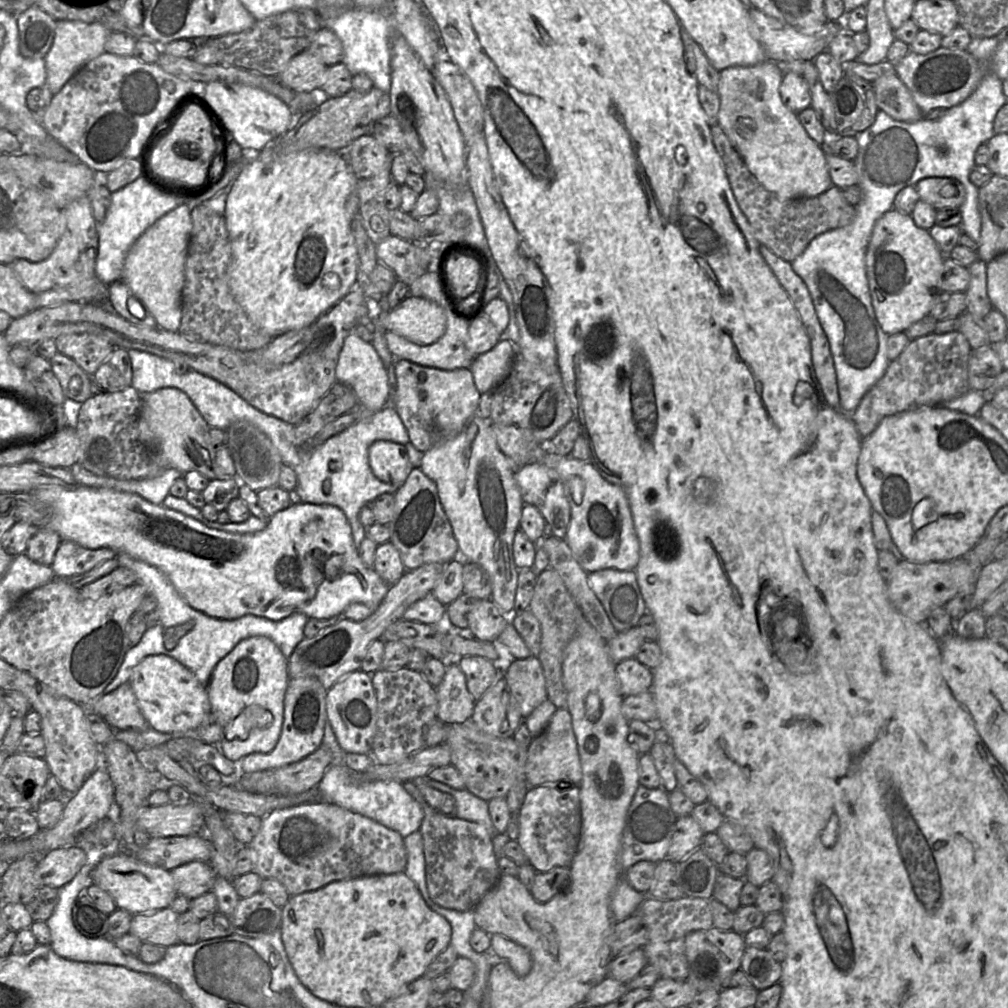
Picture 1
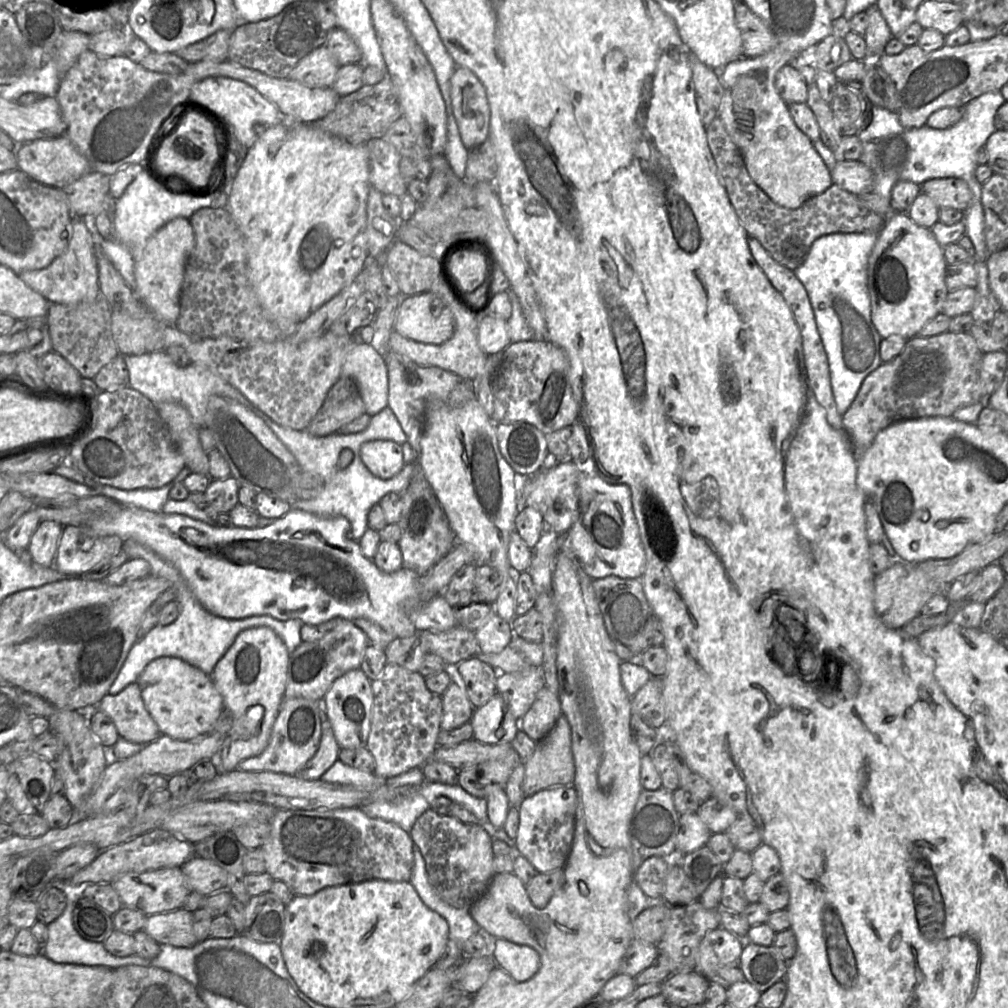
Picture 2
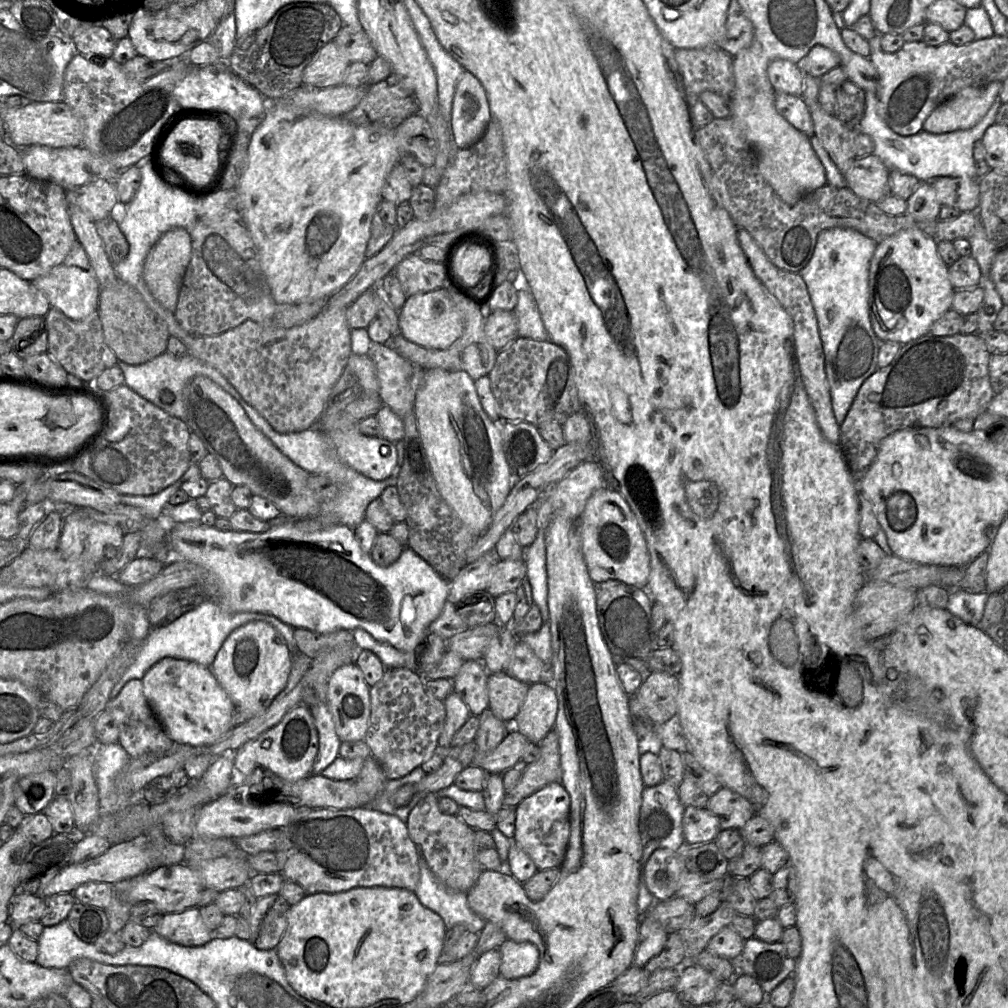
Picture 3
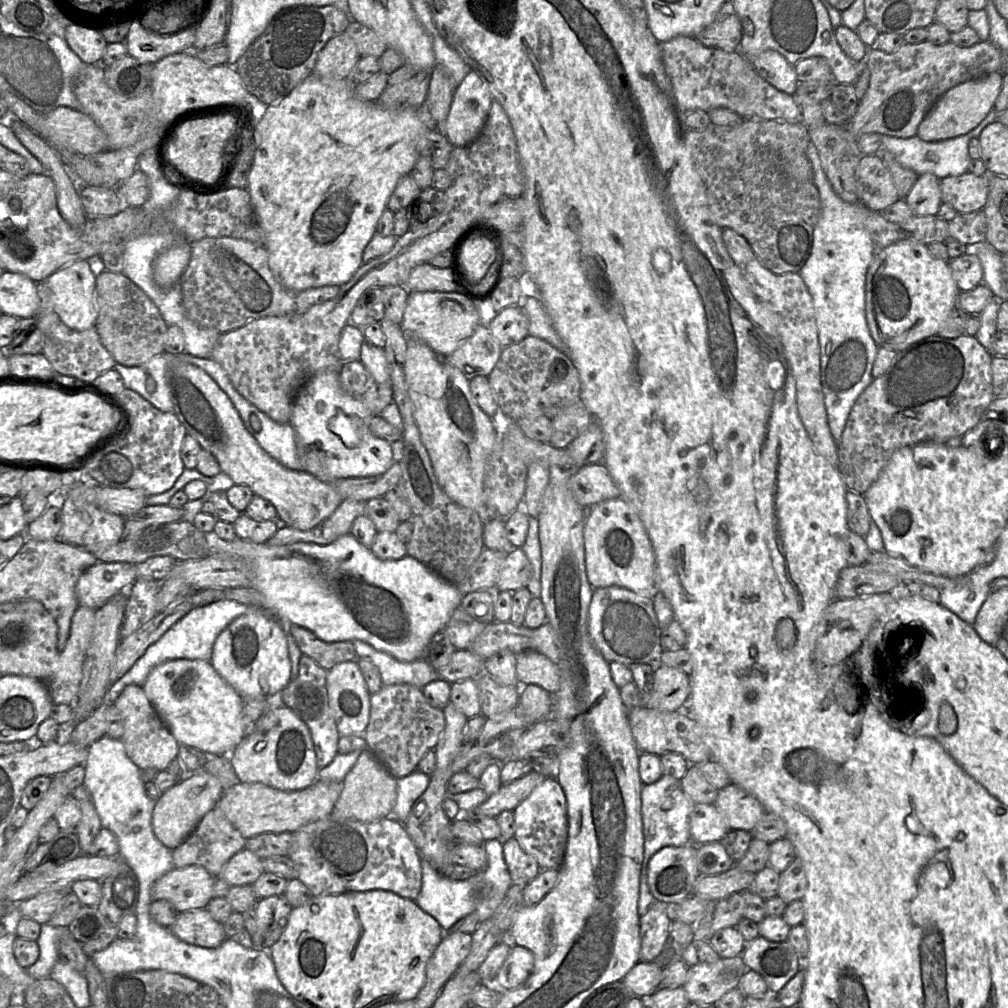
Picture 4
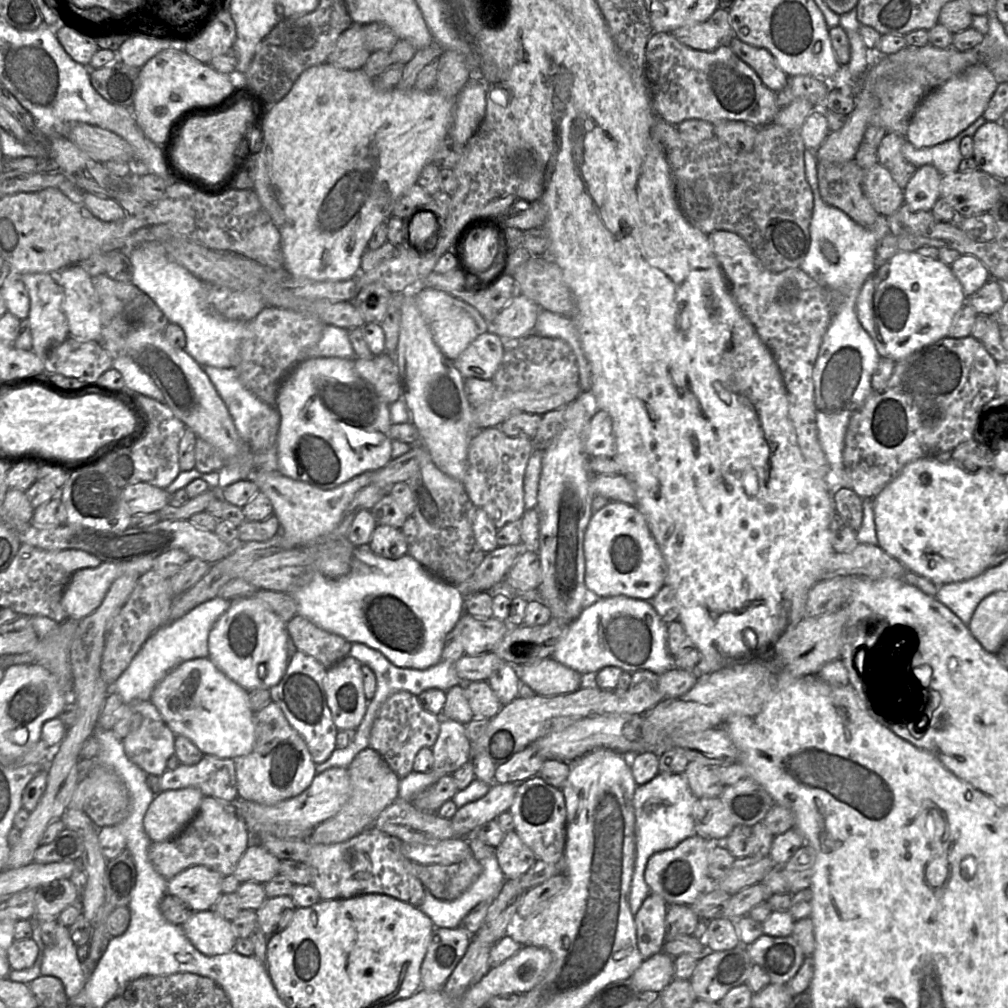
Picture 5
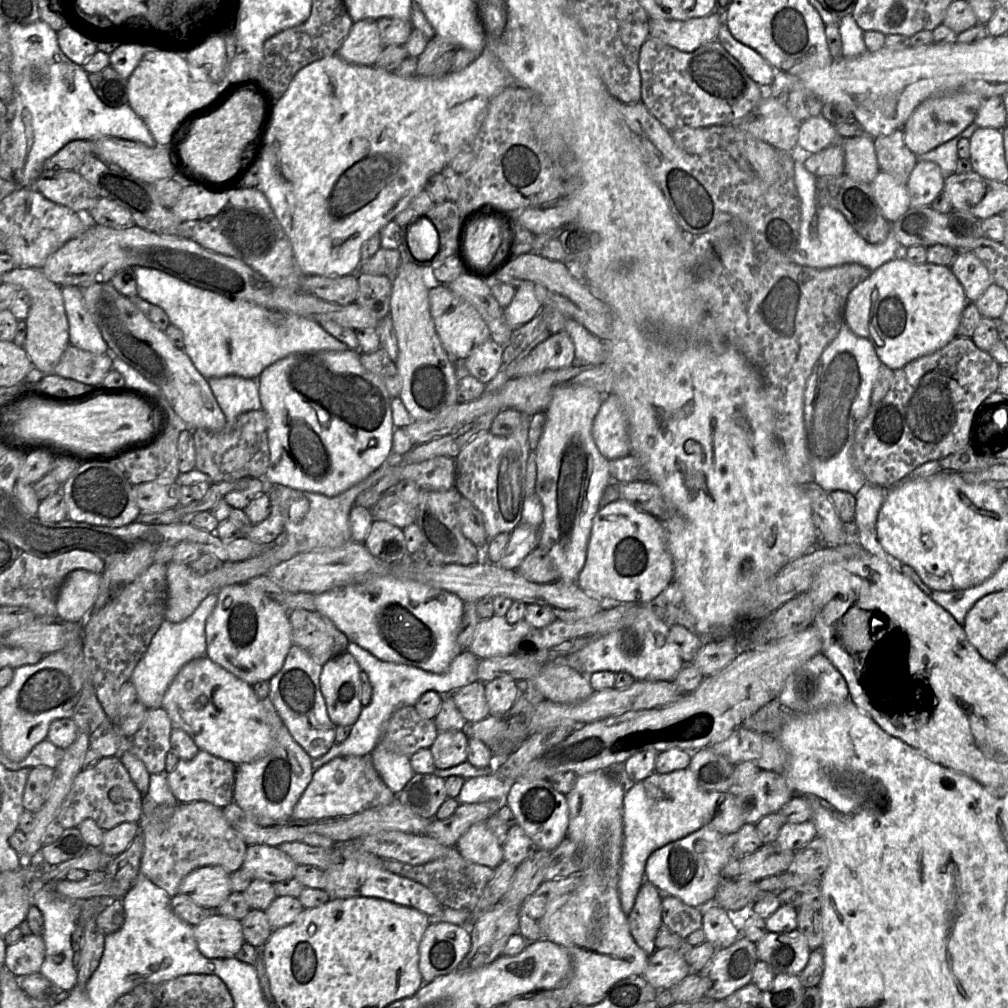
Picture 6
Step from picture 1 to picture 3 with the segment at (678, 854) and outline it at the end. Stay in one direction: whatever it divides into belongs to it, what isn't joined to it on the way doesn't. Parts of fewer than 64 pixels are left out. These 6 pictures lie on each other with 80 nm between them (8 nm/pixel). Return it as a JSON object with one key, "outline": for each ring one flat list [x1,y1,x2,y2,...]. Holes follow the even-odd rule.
{"outline":[[685,807,682,823,687,846,714,841,721,831,717,816,706,807]]}

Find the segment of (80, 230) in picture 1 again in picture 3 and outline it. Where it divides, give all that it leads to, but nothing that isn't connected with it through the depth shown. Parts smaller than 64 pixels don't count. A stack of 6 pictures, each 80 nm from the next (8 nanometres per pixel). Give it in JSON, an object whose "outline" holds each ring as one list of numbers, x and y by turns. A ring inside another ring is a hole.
{"outline":[[79,242,74,245,62,263,32,282,47,297,51,307,60,310,72,320,83,320,98,311,101,287,90,259]]}

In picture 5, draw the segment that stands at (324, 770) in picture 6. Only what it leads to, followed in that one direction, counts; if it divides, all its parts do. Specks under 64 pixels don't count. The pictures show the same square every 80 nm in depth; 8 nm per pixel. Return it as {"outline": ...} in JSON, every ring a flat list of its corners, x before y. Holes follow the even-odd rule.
{"outline":[[334,767,316,774,310,786,301,794,267,806,236,798,232,804,239,817,254,817,259,822,272,821,302,828,314,829,324,821,335,816,346,804,351,793,348,769]]}

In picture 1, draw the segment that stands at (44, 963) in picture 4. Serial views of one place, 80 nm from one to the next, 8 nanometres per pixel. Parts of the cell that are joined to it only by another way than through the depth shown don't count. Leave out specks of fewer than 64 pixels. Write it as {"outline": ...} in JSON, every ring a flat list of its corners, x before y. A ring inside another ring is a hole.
{"outline":[[91,859,85,864,76,876,68,883,58,889,59,901,58,904,46,921,51,932,51,943,50,947,53,951,63,958,78,962,89,962,89,963,106,963,111,965,123,966,128,969,146,973,148,966,151,964,145,964,142,961,135,959,134,956,125,955,114,943,114,941,108,937,99,938,88,938,82,935,75,927,73,922,73,906,80,894,93,883,92,871,96,860]]}

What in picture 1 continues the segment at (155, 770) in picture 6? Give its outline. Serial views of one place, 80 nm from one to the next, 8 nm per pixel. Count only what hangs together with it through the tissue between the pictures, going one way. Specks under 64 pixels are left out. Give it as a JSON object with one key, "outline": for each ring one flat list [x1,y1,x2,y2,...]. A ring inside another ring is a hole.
{"outline":[[125,683,94,700,93,712,100,715,114,731,145,732,150,728,130,683]]}

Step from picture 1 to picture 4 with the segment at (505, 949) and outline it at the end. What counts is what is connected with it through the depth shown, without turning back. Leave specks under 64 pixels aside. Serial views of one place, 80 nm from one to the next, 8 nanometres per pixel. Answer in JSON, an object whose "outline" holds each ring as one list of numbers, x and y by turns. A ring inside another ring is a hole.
{"outline":[[512,945,511,951,505,959,502,967,493,979,491,985,485,985,491,990,502,991,515,988,527,980,534,967,534,957,532,952,518,945]]}

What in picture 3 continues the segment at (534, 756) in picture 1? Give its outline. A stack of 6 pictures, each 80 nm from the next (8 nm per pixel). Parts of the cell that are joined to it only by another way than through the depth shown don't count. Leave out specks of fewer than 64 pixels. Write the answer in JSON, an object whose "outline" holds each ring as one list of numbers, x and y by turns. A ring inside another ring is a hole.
{"outline":[[553,728,538,745,539,759,527,765,517,786,505,794,504,807,516,808,520,802,537,790,550,783,560,782,562,768,556,730]]}

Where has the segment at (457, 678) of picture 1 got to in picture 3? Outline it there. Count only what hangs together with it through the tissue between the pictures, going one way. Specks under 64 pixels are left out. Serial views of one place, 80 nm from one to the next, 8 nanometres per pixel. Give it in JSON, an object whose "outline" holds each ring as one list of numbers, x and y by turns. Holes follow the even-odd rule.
{"outline":[[454,691,443,702,446,710,446,718,440,732,440,737,438,738,438,750,440,752,445,752,451,748,454,735,472,715,466,703]]}

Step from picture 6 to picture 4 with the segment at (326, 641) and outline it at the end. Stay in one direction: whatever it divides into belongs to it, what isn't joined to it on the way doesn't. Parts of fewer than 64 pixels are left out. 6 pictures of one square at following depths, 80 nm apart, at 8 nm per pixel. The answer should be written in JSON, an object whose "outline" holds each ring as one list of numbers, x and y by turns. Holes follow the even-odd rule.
{"outline":[[291,625,289,632,301,653,315,660,326,671,340,663,358,659,352,641,326,642,298,625]]}

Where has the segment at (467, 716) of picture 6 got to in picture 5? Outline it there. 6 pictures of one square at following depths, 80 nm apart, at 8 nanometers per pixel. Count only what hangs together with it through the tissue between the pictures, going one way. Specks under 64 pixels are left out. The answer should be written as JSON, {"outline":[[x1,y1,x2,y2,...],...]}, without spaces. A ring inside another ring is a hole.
{"outline":[[487,680,465,683,465,689,474,718,491,719,503,707]]}

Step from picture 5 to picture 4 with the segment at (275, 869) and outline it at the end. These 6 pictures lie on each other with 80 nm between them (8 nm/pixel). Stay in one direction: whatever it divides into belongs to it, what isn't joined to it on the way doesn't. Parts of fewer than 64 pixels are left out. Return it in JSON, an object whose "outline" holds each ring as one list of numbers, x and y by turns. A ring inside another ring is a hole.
{"outline":[[243,849,242,851,236,853,223,867,221,873,217,878,223,879,231,887,232,886,242,886,242,885,252,885,260,875,264,873,262,859,250,850]]}

